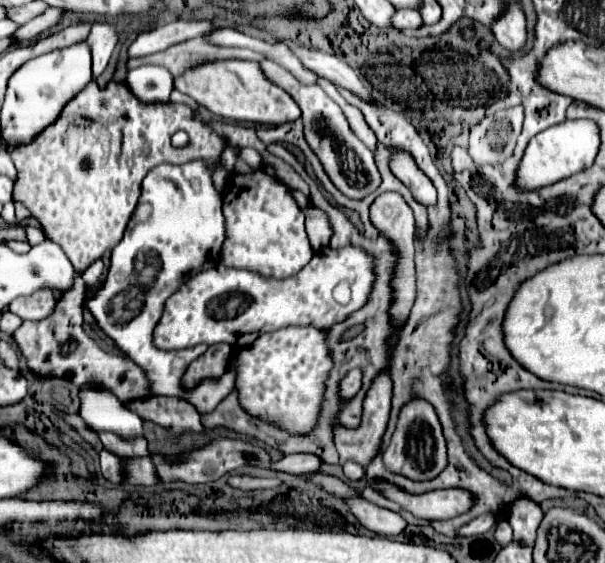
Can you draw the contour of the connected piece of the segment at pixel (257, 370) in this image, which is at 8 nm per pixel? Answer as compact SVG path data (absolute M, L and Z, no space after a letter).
M289 327L265 333L237 355L235 387L239 391L241 407L251 415L277 421L293 433L307 433L315 425L329 369L331 357L323 331Z

